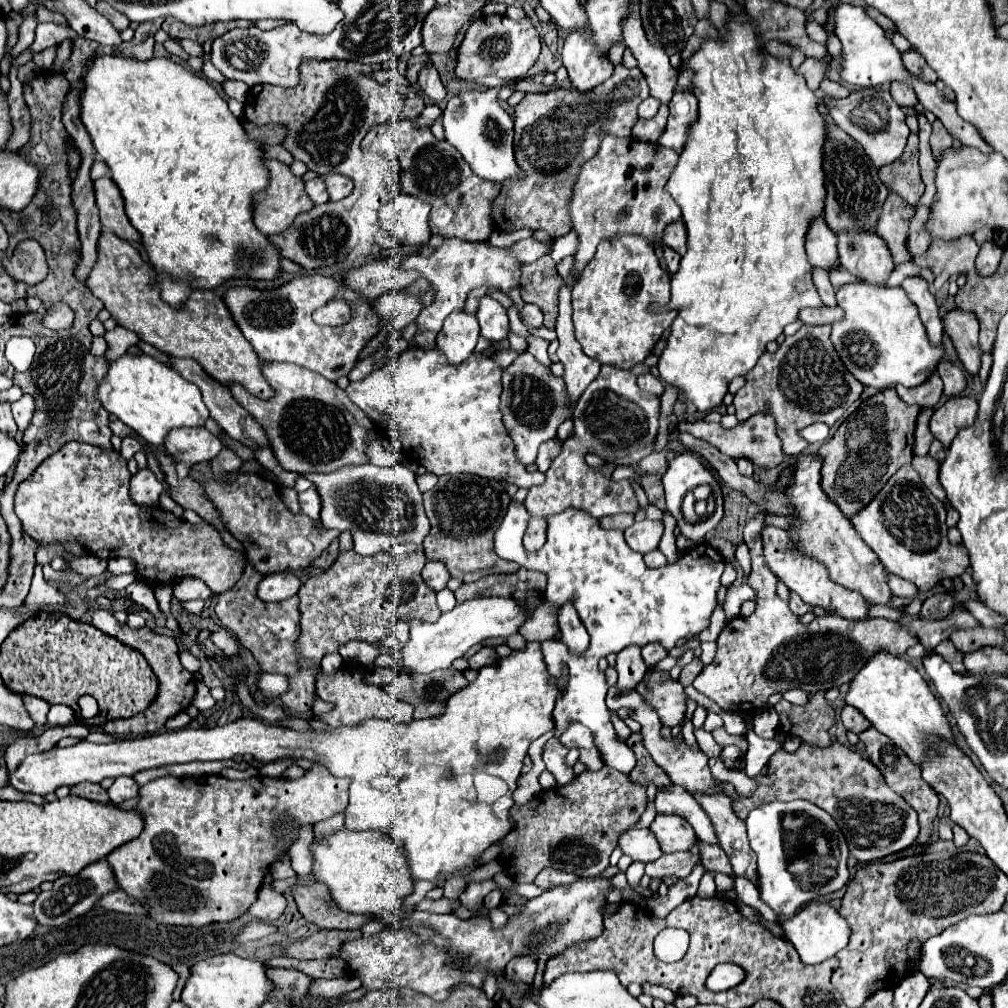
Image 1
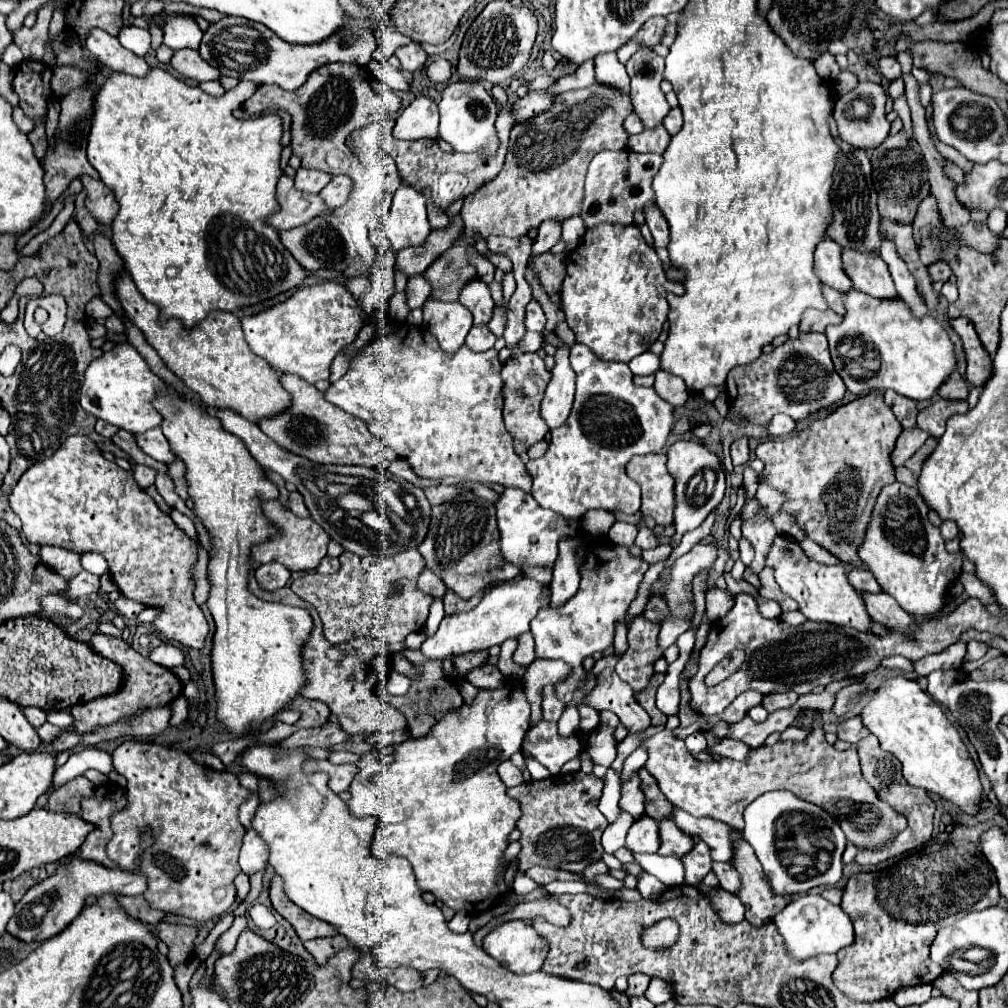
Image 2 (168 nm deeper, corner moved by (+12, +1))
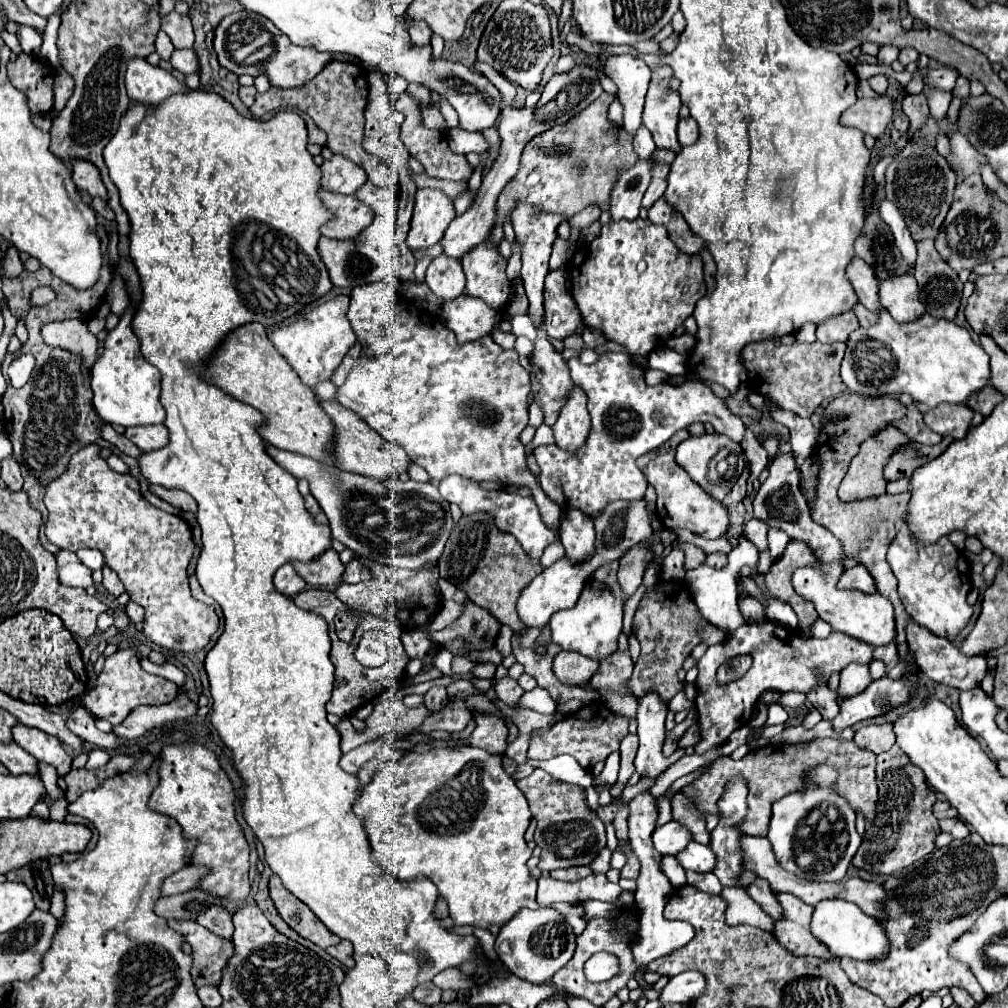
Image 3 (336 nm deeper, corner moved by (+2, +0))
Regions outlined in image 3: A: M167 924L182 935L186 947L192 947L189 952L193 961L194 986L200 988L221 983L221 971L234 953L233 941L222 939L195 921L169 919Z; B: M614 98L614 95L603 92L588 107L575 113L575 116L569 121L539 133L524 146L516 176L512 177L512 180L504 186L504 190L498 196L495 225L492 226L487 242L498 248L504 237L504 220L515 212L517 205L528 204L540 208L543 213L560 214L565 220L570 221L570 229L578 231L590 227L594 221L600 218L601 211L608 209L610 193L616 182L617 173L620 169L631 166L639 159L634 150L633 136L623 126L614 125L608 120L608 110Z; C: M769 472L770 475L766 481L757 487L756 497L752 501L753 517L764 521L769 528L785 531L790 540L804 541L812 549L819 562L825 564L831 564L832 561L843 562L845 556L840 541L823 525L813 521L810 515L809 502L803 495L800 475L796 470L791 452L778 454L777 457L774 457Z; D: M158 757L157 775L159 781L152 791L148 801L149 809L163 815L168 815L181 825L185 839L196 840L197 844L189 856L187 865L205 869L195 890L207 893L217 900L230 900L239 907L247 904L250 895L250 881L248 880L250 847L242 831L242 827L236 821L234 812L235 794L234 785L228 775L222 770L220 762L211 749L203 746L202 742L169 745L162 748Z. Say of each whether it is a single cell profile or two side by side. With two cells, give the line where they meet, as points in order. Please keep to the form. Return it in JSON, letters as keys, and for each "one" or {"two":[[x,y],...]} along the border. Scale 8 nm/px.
{"A":"one","B":{"two":[[602,210],[596,204],[588,204],[577,210],[568,219]]},"C":"one","D":"one"}

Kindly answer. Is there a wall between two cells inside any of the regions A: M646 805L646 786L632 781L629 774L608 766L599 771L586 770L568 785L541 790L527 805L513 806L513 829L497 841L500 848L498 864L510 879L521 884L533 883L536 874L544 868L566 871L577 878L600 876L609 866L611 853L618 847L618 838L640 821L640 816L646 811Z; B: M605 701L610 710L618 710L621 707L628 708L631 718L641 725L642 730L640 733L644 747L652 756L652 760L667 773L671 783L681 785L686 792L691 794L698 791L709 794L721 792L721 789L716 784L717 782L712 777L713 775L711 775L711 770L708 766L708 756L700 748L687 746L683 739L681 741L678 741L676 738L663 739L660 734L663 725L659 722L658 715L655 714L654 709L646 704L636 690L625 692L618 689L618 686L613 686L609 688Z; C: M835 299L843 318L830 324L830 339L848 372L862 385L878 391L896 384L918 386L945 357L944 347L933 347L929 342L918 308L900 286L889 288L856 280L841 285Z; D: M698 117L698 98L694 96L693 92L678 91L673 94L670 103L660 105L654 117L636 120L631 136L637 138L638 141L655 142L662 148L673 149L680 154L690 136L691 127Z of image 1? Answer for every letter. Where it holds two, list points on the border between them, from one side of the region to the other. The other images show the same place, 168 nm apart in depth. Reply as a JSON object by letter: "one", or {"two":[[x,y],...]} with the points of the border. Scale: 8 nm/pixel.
{"A":"one","B":"one","C":"one","D":{"two":[[668,104],[666,122],[655,142]]}}

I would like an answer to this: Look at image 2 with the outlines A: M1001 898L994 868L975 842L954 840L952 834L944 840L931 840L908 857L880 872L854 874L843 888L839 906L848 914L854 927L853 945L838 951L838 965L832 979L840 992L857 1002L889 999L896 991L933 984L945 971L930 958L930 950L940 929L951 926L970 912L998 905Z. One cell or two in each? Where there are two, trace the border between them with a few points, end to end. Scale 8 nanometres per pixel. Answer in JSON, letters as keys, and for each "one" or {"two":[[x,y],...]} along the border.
{"A":"one"}

